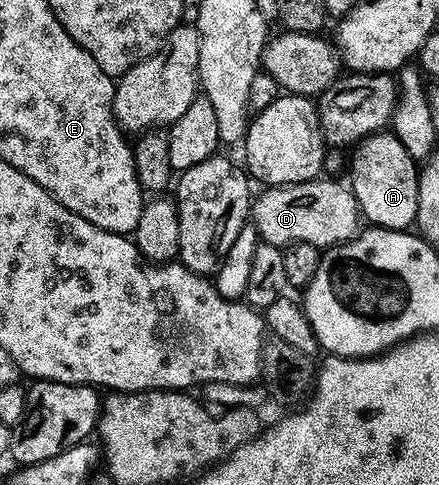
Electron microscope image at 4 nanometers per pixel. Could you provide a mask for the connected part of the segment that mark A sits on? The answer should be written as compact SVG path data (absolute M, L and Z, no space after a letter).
M389 130L374 132L364 137L352 152L354 152L353 158L349 160L349 168L351 164L349 187L364 219L374 227L397 229L399 231L410 229L414 225L417 214L417 194L419 193L418 163L409 154L405 146L401 145L395 134Z

